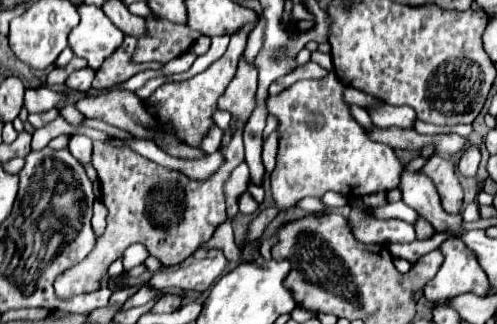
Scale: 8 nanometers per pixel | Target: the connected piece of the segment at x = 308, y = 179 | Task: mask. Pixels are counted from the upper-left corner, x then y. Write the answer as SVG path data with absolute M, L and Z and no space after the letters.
M330 71L324 79L318 79L318 81L298 81L294 83L292 87L288 87L286 91L282 91L280 95L274 95L270 99L266 99L266 109L268 109L268 115L274 115L276 121L278 121L278 127L276 127L276 133L278 133L278 163L276 163L276 171L272 175L272 197L276 201L276 207L278 209L288 209L288 207L294 207L298 199L305 197L322 197L326 191L338 191L342 193L344 197L364 197L364 195L370 195L370 193L378 193L378 191L392 191L398 187L398 179L402 177L402 163L398 161L398 157L394 155L394 149L384 145L384 143L376 143L376 141L370 141L364 127L360 127L354 117L350 115L348 111L348 103L344 103L342 99L342 81L334 75L334 71Z

